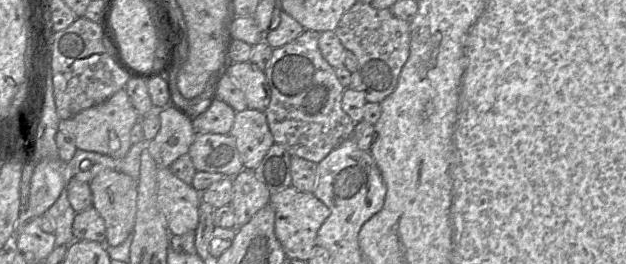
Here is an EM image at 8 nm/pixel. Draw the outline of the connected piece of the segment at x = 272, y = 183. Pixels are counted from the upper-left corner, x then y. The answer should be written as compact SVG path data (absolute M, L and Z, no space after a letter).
M274 143L253 171L270 193L277 193L291 186L290 162L289 152L282 145Z

